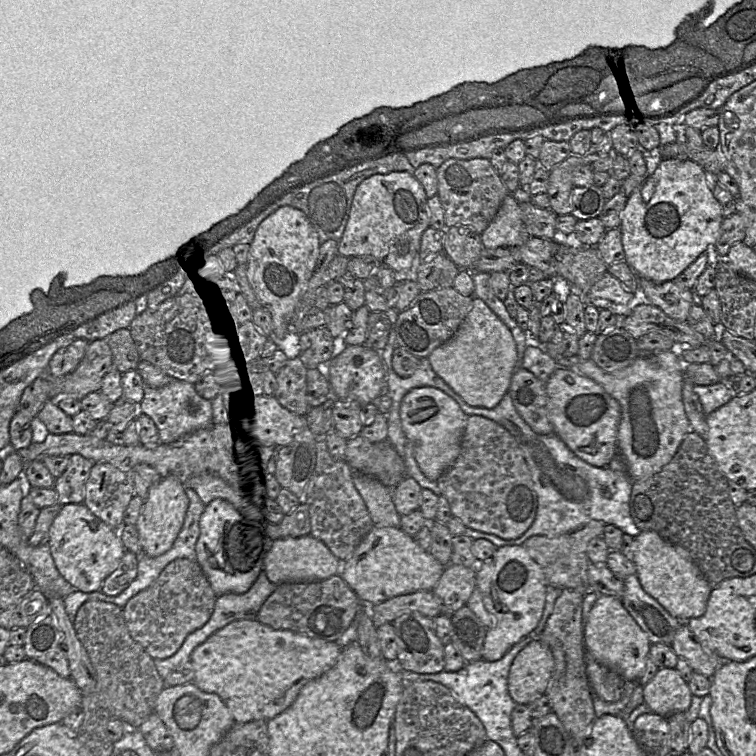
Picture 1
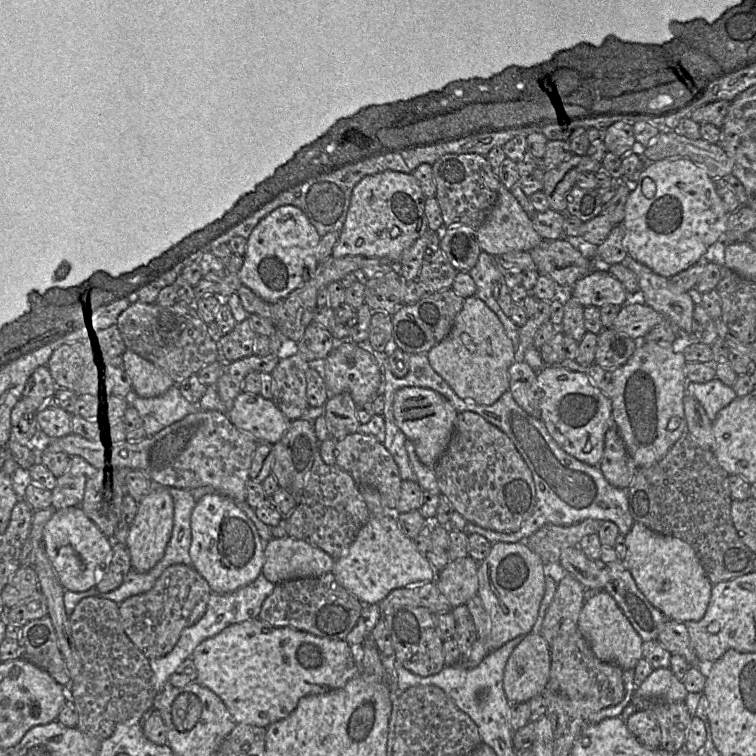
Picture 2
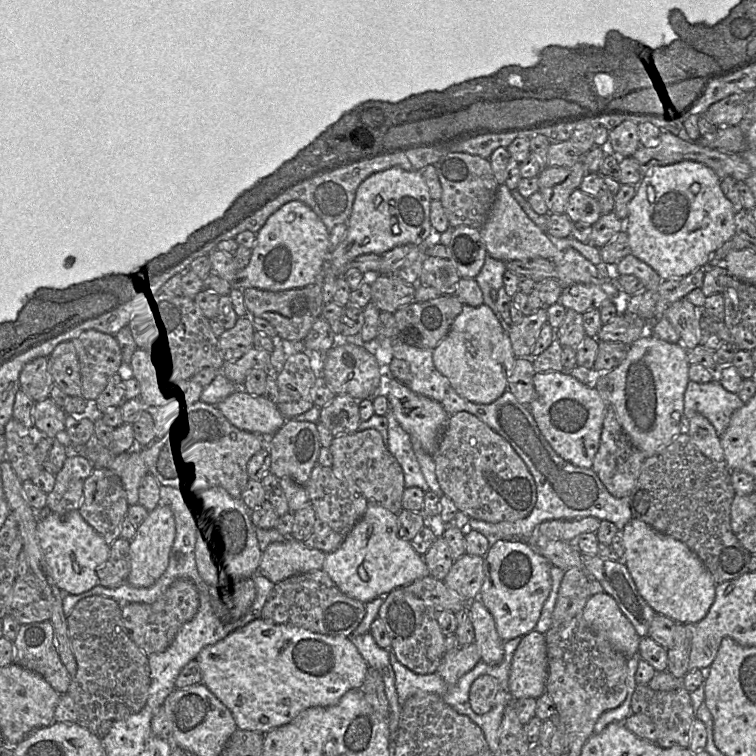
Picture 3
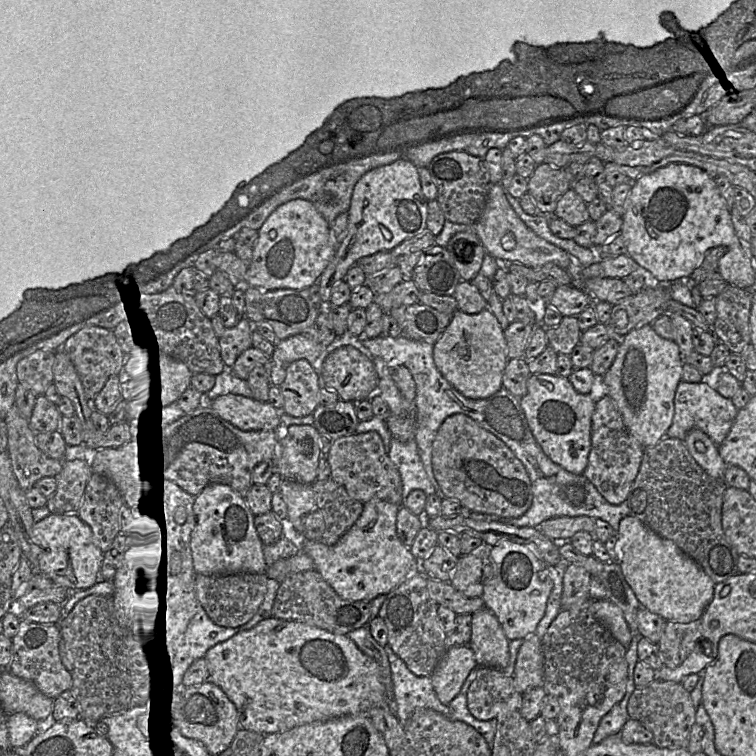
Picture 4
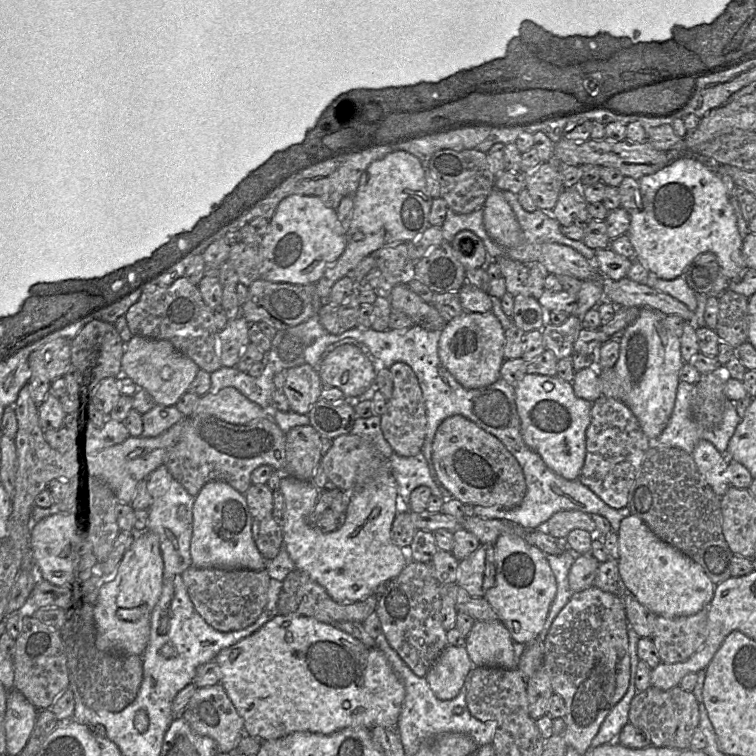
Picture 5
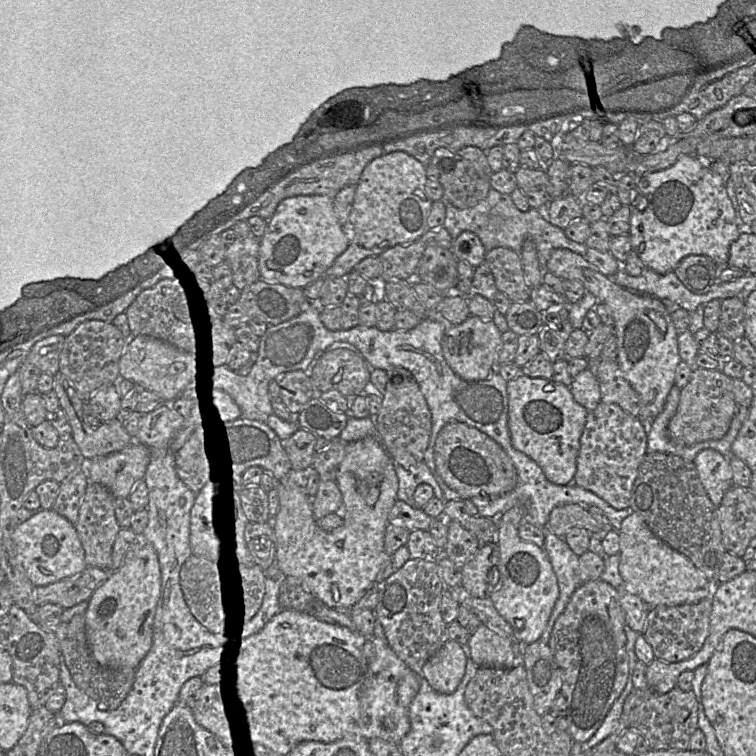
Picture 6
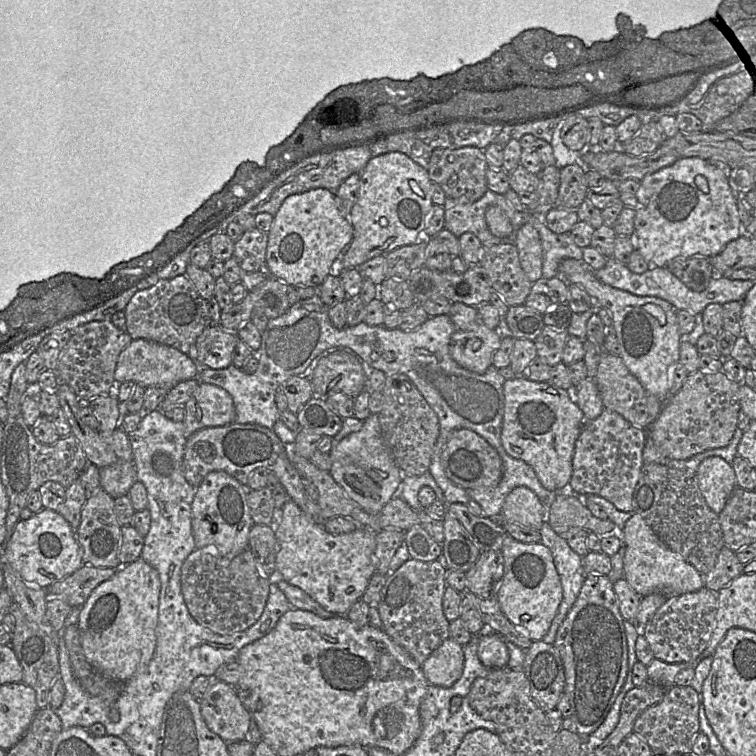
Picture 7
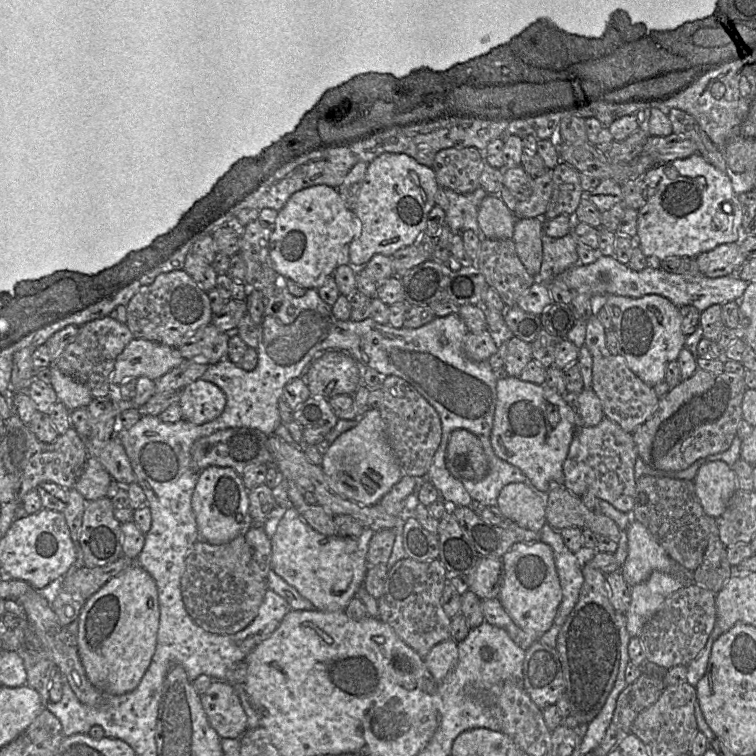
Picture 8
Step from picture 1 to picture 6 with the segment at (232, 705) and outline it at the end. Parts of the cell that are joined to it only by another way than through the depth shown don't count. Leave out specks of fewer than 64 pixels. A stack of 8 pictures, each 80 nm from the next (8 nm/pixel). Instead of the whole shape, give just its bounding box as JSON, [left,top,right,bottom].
[223,609,421,755]

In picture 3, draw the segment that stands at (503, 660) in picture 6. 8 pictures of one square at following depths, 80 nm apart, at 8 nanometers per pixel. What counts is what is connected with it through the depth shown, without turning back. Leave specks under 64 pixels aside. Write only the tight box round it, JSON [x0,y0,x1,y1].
[468,598,504,665]

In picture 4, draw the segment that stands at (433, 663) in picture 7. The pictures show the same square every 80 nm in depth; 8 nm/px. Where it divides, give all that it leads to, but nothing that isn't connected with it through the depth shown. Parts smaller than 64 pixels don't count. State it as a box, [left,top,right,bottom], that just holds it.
[431,645,477,705]

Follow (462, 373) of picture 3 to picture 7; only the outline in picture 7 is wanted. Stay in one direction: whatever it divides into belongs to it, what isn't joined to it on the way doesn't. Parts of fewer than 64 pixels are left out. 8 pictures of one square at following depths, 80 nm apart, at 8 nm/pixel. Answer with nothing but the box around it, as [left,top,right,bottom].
[449,322,501,374]

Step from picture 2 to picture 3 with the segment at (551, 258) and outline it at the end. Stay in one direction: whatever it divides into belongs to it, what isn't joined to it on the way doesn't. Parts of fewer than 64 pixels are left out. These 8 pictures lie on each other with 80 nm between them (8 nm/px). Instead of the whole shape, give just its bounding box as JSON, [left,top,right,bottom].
[548,248,623,299]

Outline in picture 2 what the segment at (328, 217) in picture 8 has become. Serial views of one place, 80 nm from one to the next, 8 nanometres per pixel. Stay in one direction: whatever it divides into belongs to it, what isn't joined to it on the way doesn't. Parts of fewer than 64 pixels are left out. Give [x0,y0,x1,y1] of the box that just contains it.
[219,205,320,303]

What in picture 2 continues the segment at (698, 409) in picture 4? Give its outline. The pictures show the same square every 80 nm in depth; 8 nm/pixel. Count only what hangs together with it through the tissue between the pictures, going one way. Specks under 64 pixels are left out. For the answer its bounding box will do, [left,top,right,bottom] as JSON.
[686,378,738,422]

